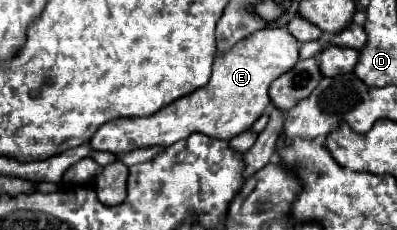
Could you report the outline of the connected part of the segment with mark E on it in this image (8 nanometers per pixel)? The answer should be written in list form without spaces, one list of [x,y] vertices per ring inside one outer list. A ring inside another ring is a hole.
[[[263,28],[251,36],[239,40],[231,50],[217,54],[213,62],[213,74],[207,86],[195,90],[195,94],[183,96],[177,102],[161,108],[155,116],[139,120],[113,120],[103,124],[89,140],[91,150],[125,154],[137,148],[171,146],[177,140],[185,140],[199,132],[217,140],[231,140],[249,130],[253,122],[263,116],[271,104],[269,86],[283,72],[291,70],[299,60],[299,42],[287,32],[287,28]]]

